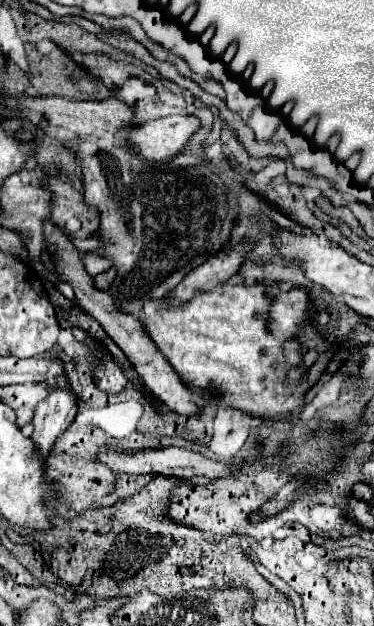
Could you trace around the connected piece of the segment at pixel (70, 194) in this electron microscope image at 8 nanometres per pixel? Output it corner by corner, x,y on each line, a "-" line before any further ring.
44,176
42,182
46,190
52,190
52,220
64,230
64,224
76,218
80,230
70,238
90,238
98,230
98,216
94,208
86,206
82,192
56,176

